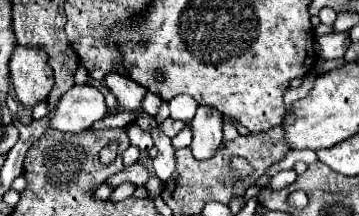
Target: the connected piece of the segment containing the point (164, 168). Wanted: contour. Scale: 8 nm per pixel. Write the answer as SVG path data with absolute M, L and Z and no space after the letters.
M160 127L152 129L152 137L154 137L154 145L158 147L158 155L154 159L154 173L162 183L166 183L174 173L174 165L176 165L174 147L170 145L170 137L166 137Z

